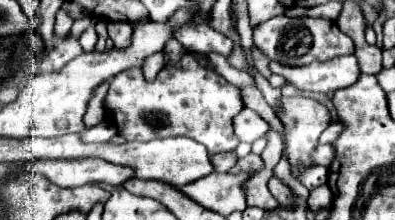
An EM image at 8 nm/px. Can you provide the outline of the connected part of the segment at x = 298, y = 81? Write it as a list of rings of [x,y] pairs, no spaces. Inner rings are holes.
[[[342,55],[338,59],[330,59],[324,63],[310,63],[306,67],[286,67],[282,63],[268,63],[270,71],[282,75],[288,83],[298,87],[300,91],[314,93],[334,93],[338,89],[350,87],[350,83],[358,81],[360,67],[356,55]]]

